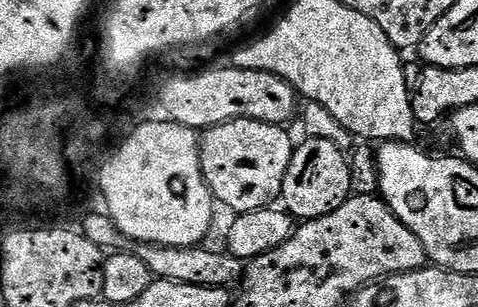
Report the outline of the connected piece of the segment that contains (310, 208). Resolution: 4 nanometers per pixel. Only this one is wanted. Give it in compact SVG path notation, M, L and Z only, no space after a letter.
M307 138L304 144L294 149L289 162L289 170L285 170L281 204L290 212L296 221L316 220L325 214L333 214L353 195L351 189L351 168L347 165L348 153L342 152L333 142L325 142L325 138L316 140Z

